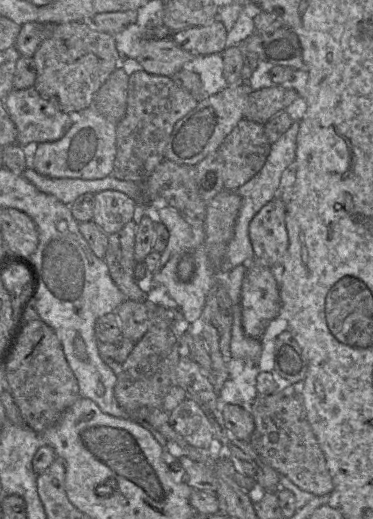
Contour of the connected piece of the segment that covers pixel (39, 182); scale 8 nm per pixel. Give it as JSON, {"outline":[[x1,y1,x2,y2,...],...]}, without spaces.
{"outline":[[29,166,22,172,22,176,40,191,56,197,68,206,82,194,96,194,105,190,120,191,134,199,136,203,141,202,140,183,119,180,113,175,95,180,50,178,41,175,34,168]]}

